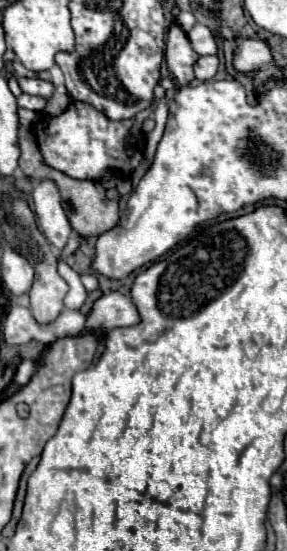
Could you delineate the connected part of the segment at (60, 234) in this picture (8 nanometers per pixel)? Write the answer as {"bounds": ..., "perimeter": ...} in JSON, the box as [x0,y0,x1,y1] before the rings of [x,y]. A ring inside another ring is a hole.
{"bounds":[32,181,72,251],"perimeter":[[[38,181],[32,191],[34,211],[38,207],[38,225],[46,239],[62,251],[72,235],[72,225],[60,205],[60,193],[52,181]]]}

